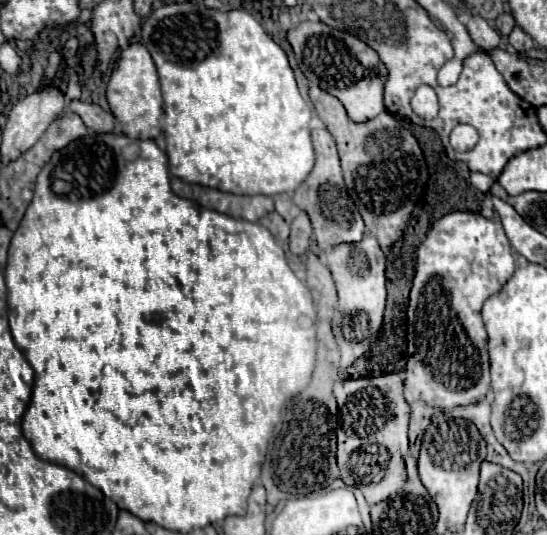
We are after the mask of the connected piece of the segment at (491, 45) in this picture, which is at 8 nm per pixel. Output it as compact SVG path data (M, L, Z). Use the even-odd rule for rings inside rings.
M472 16L466 24L470 38L474 40L474 44L486 52L494 50L496 46L500 46L500 34L496 28L490 26L490 22L486 22L480 16Z

